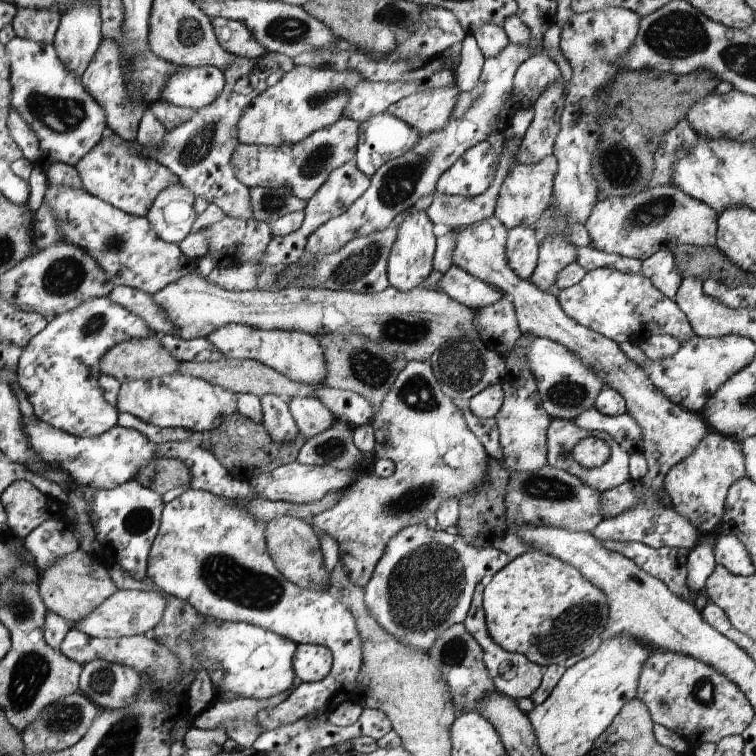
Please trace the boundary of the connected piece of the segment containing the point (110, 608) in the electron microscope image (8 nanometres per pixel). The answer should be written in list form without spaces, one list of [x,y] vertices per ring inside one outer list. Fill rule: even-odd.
[[[120,589],[110,598],[107,598],[98,609],[92,611],[86,618],[72,625],[72,628],[81,630],[93,637],[120,638],[132,635],[144,635],[163,620],[164,609],[167,608],[167,599],[160,590]]]

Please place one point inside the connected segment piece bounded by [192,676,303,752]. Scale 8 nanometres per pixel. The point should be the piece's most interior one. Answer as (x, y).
(237, 716)

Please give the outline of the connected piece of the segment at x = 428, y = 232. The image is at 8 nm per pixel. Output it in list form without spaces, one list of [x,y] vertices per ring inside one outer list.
[[[410,211],[399,224],[396,242],[387,262],[390,284],[398,290],[415,289],[432,274],[435,250],[438,246],[438,239],[432,233],[434,225],[426,211]]]

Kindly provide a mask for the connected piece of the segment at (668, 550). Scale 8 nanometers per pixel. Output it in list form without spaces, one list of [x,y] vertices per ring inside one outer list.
[[[605,540],[603,545],[612,552],[624,555],[654,578],[660,579],[676,596],[694,603],[701,611],[710,602],[706,595],[696,597],[687,587],[687,556],[689,549],[665,546],[654,548],[636,541]]]

